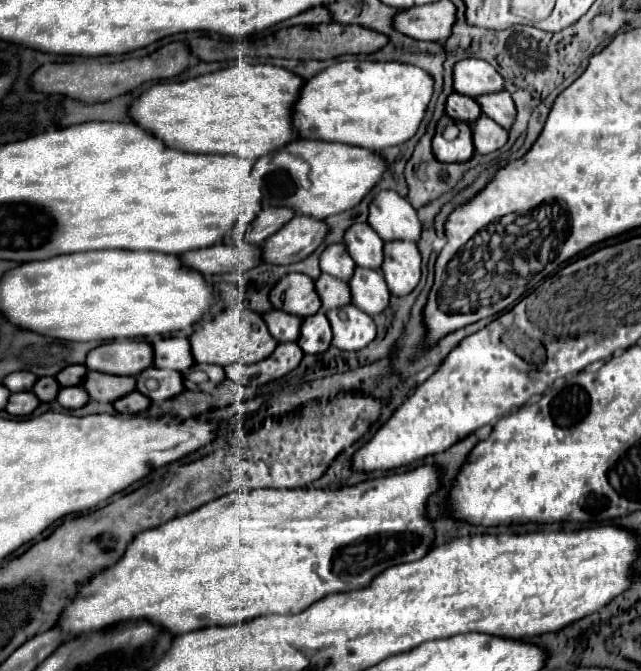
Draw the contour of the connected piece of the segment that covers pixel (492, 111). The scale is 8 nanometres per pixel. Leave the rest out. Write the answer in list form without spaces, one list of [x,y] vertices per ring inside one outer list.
[[[507,91],[501,93],[487,93],[481,97],[475,97],[479,101],[483,115],[491,117],[495,123],[499,123],[503,129],[509,129],[515,119],[515,103]]]

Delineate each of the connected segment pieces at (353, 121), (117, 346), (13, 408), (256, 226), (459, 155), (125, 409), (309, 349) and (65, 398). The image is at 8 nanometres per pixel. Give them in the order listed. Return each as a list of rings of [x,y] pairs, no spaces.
[[[343,61],[333,63],[321,73],[313,75],[301,87],[297,101],[293,105],[293,127],[299,139],[317,141],[337,141],[345,145],[357,145],[363,149],[381,151],[391,145],[401,145],[417,133],[423,113],[429,105],[433,93],[433,79],[429,73],[415,65],[405,63],[377,63],[377,61]]]
[[[109,341],[95,347],[85,361],[89,371],[137,375],[153,365],[153,347],[145,341]]]
[[[31,391],[11,393],[7,403],[7,413],[13,417],[25,417],[25,415],[31,415],[37,409],[37,405],[39,405],[39,399]]]
[[[265,207],[257,217],[251,221],[249,231],[243,235],[243,243],[259,245],[269,235],[273,235],[281,225],[285,225],[289,219],[293,219],[295,213],[291,209],[279,209],[279,207]]]
[[[447,115],[438,121],[435,137],[431,141],[433,155],[439,161],[445,161],[445,163],[461,163],[461,161],[471,159],[473,153],[475,153],[475,149],[473,149],[473,137],[471,137],[471,127],[467,123],[463,123],[463,121],[457,121],[457,127],[459,127],[457,139],[445,141],[441,137],[441,129],[444,129],[452,121]]]
[[[133,391],[133,393],[129,393],[129,395],[121,397],[121,399],[117,399],[113,405],[115,405],[117,413],[131,413],[131,415],[133,415],[133,413],[145,411],[145,409],[149,407],[149,403],[151,403],[151,401],[149,401],[145,395]]]
[[[317,313],[317,317],[303,319],[301,325],[301,337],[297,339],[297,345],[301,345],[303,353],[315,355],[327,351],[331,345],[331,327],[325,313]]]
[[[61,387],[57,401],[65,409],[77,409],[89,401],[89,395],[85,393],[83,387]]]

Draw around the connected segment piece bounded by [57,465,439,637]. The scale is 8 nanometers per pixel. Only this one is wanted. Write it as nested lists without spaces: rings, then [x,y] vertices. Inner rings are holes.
[[[423,465],[423,467],[417,467],[417,469],[407,471],[403,475],[397,473],[397,475],[365,481],[365,483],[359,483],[355,487],[343,487],[337,491],[331,491],[331,489],[327,489],[327,491],[323,491],[323,489],[255,489],[249,493],[237,491],[237,493],[223,495],[223,497],[209,501],[207,505],[203,505],[187,515],[175,517],[175,519],[171,519],[155,529],[147,529],[147,531],[137,533],[135,539],[131,541],[131,545],[127,545],[127,551],[123,553],[123,557],[115,565],[93,575],[87,583],[83,583],[77,589],[75,597],[63,607],[59,621],[57,621],[57,627],[67,637],[79,637],[81,633],[107,629],[107,627],[113,627],[115,623],[147,619],[147,621],[153,621],[153,625],[163,625],[163,629],[169,629],[169,633],[173,633],[173,635],[181,635],[181,633],[189,633],[189,631],[203,629],[203,627],[237,625],[237,623],[245,623],[245,621],[251,621],[251,619],[261,617],[261,615],[301,613],[313,601],[319,601],[325,595],[367,587],[373,577],[377,577],[379,573],[383,573],[391,565],[401,565],[401,563],[411,563],[411,561],[421,559],[429,551],[433,537],[435,537],[431,523],[425,519],[425,501],[431,493],[437,491],[437,487],[439,487],[439,471],[431,465]]]

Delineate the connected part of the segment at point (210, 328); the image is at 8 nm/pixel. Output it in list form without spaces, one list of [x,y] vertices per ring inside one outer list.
[[[241,303],[229,305],[213,321],[199,325],[189,337],[189,341],[191,341],[191,353],[195,363],[213,363],[221,367],[231,365],[235,361],[241,361],[247,365],[257,363],[269,357],[277,347],[277,341],[271,337],[263,317],[251,309],[245,309]]]

